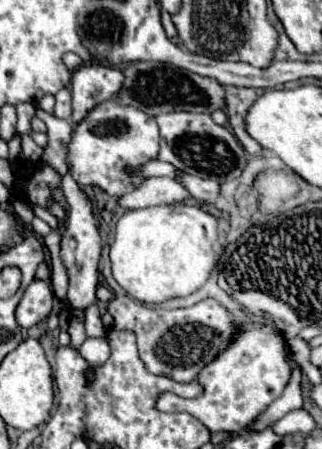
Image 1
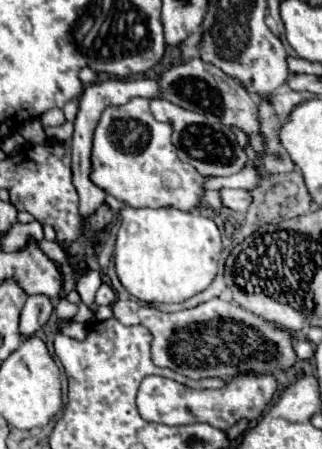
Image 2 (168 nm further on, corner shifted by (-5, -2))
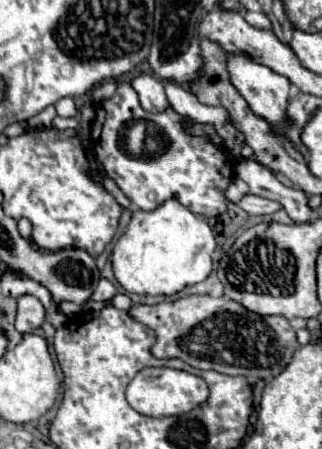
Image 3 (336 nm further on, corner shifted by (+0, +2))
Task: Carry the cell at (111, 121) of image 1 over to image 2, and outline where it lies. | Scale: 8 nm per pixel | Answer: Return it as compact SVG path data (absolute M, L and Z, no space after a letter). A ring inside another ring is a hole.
M130 98L122 106L104 110L94 132L90 178L132 208L174 206L184 212L192 212L202 204L204 182L208 180L194 166L180 162L172 144L172 126L152 118L146 98Z

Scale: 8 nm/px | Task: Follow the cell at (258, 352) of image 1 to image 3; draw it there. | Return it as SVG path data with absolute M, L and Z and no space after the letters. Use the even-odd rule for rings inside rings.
M143 368L127 386L127 402L131 404L131 408L135 408L139 414L153 418L187 414L193 408L205 406L207 400L209 400L209 386L205 380L189 372L171 368Z

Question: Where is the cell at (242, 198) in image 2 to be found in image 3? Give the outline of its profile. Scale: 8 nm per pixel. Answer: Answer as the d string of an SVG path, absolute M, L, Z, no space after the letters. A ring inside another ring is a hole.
M245 194L237 206L241 210L245 210L247 214L271 214L275 210L281 208L279 202L273 202L273 200L267 200L267 198L261 198L261 196L255 196L255 194Z

